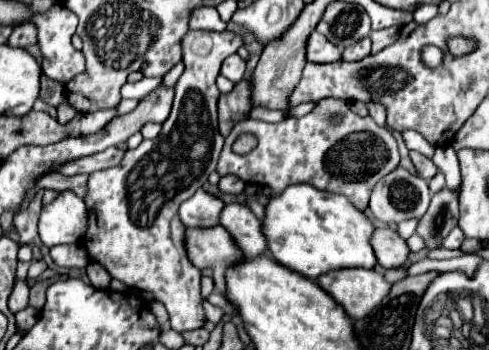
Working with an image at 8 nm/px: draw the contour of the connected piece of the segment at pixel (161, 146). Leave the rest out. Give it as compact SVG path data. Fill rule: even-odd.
M189 30L181 42L181 50L183 50L183 64L185 64L185 72L181 74L181 78L177 80L175 84L175 100L173 100L173 108L171 108L171 114L169 118L163 122L163 130L159 134L157 140L143 140L135 150L127 150L125 152L125 158L121 160L121 166L115 166L115 168L109 168L109 170L101 170L101 172L93 172L89 174L89 194L85 198L85 204L87 204L87 210L89 210L89 228L87 228L87 234L85 234L85 250L89 254L91 260L103 264L109 274L123 282L125 286L129 288L137 288L141 292L151 292L155 296L155 300L163 302L169 316L171 316L171 328L175 332L185 332L185 330L195 330L195 328L201 328L203 322L205 322L205 316L203 316L203 310L201 310L201 294L199 294L199 282L201 282L201 272L191 264L189 256L187 256L187 246L185 246L185 224L181 222L179 218L179 204L187 198L191 198L205 182L207 182L207 176L215 170L215 164L217 164L217 158L219 158L219 152L223 148L223 136L219 134L219 128L217 128L217 100L219 100L219 90L215 86L215 78L219 76L219 68L221 68L221 62L229 56L229 54L235 54L237 48L243 44L241 36L229 32L229 30L223 30L223 32L209 32L209 30Z

